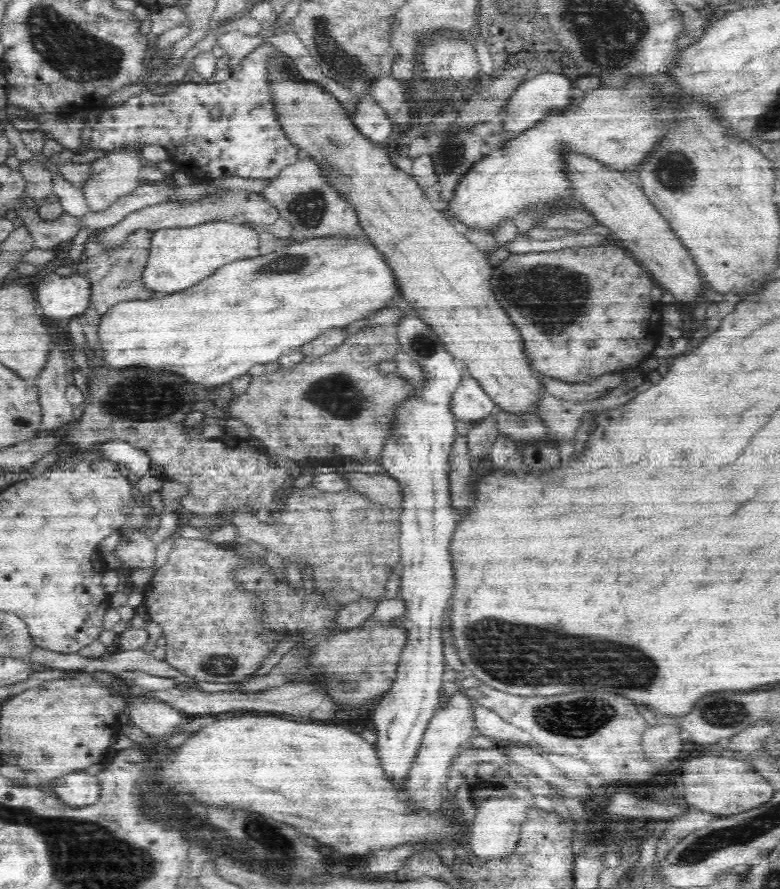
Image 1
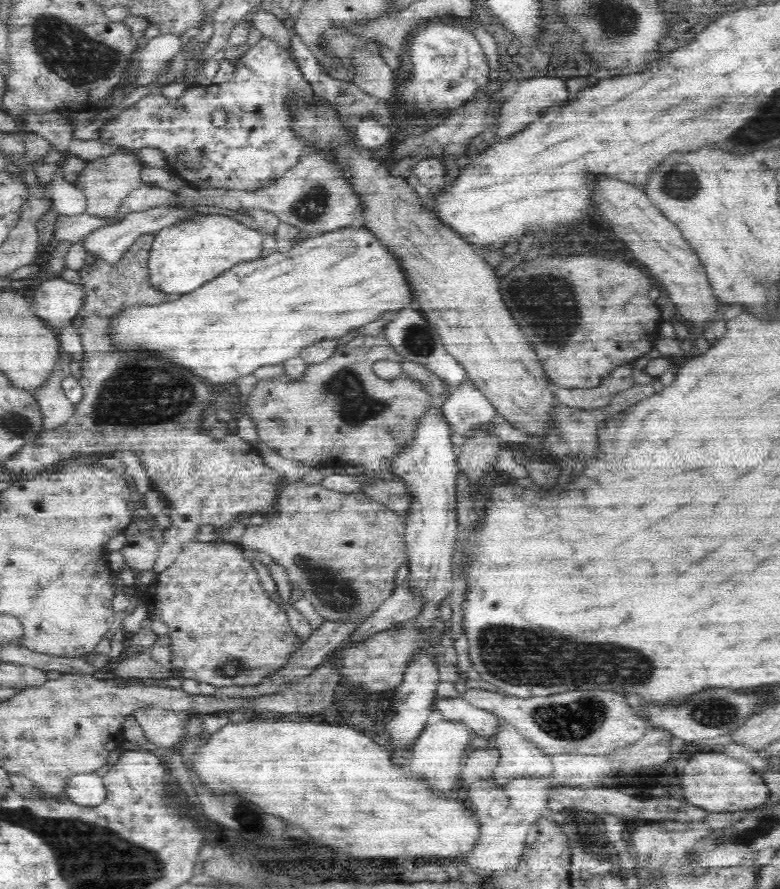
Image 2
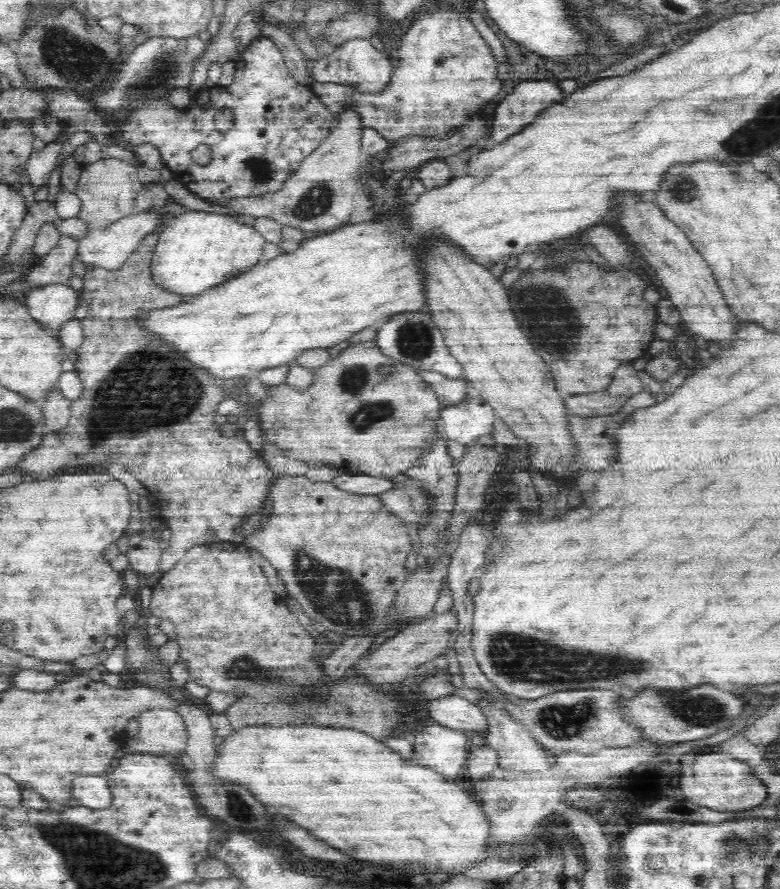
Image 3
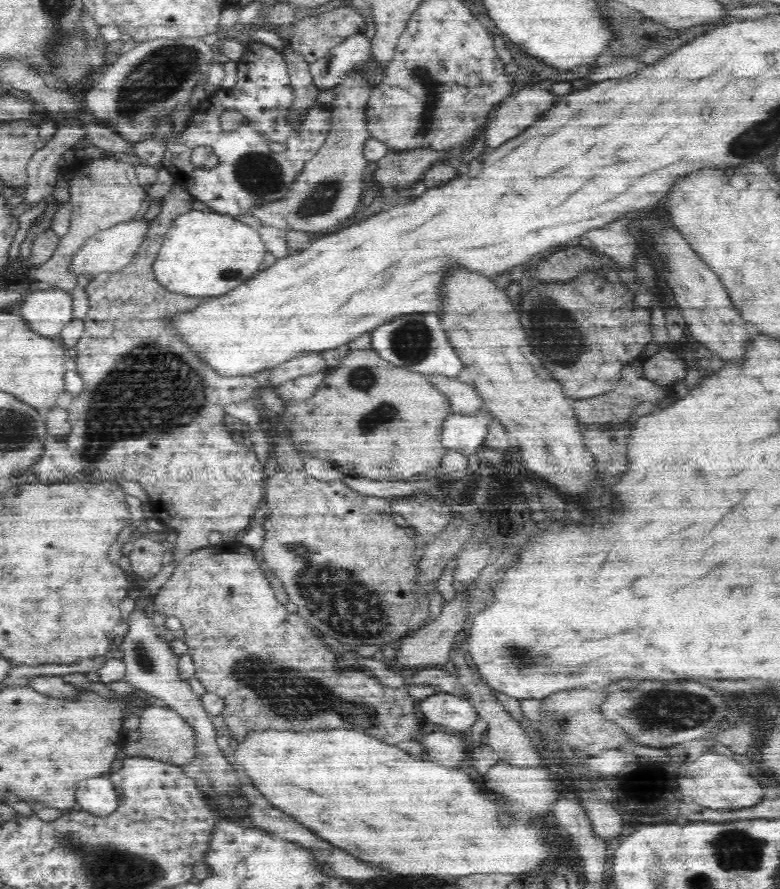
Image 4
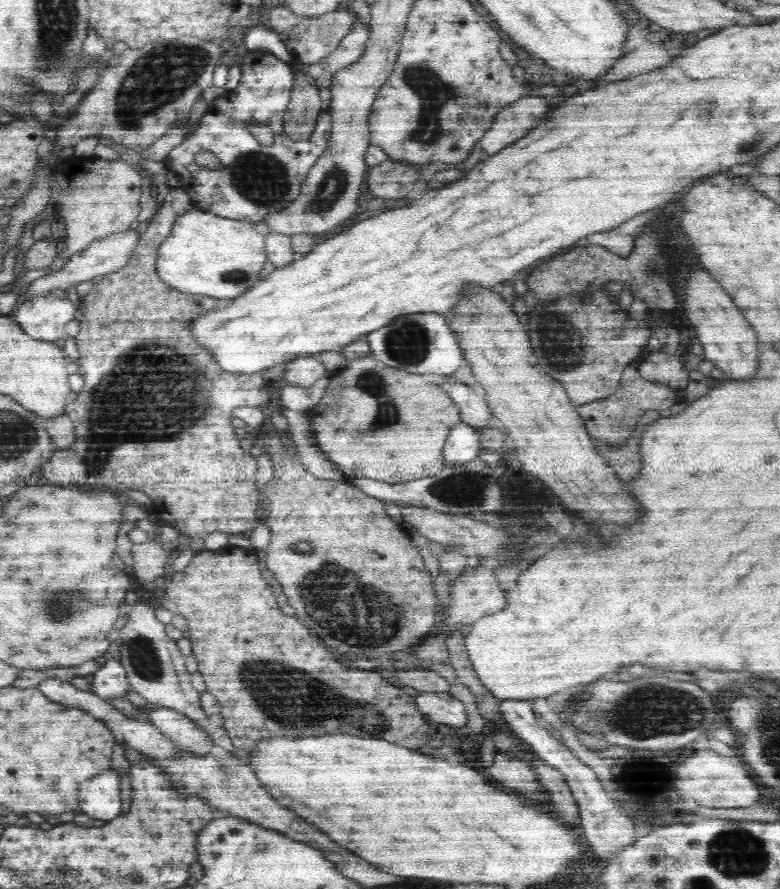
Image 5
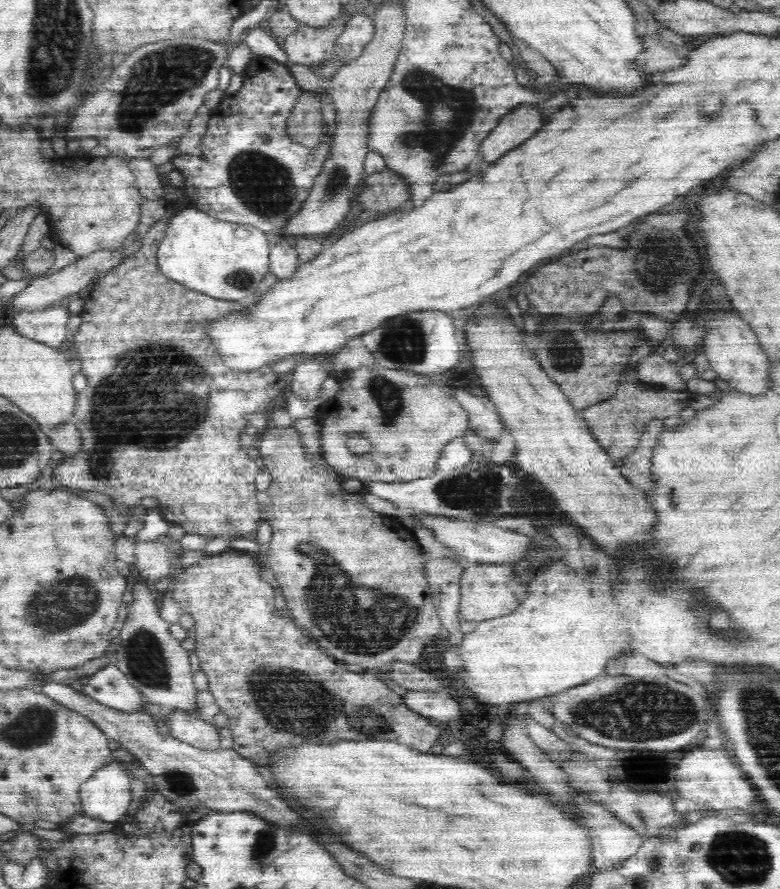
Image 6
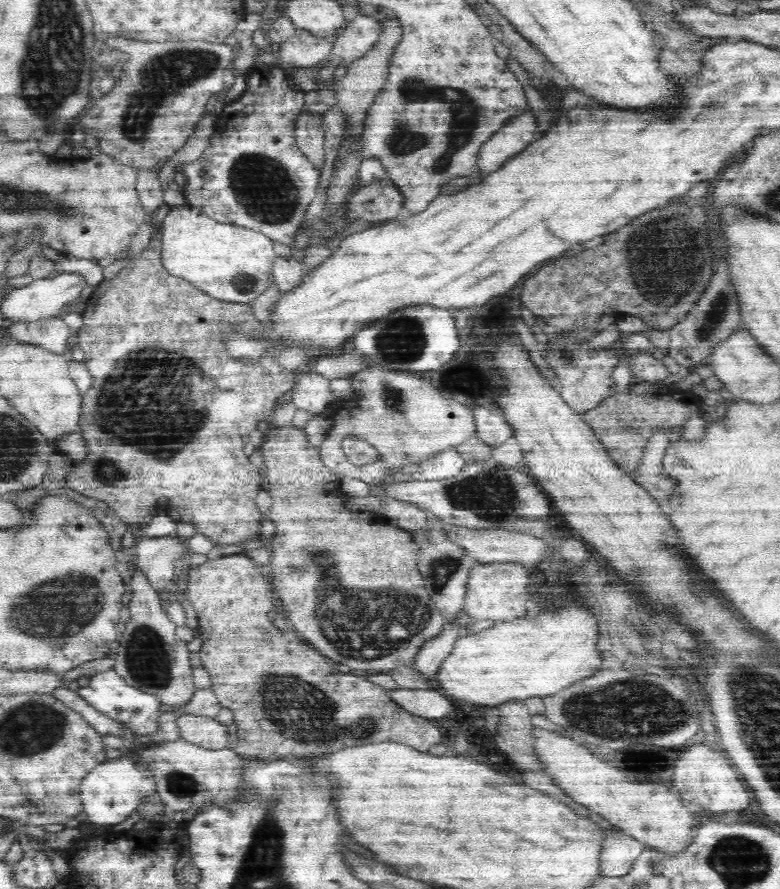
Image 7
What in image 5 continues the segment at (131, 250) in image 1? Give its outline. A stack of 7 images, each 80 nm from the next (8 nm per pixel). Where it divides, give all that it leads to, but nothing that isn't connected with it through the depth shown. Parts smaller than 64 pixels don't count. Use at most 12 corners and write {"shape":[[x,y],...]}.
{"shape":[[170,188],[129,263],[95,280],[86,320],[188,320],[210,296],[170,290],[160,246],[194,210]]}

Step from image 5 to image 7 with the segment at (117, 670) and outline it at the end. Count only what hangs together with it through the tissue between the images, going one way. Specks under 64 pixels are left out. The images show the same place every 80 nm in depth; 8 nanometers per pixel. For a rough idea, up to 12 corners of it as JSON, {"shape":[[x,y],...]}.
{"shape":[[114,668],[79,693],[144,735],[157,730],[161,703]]}

